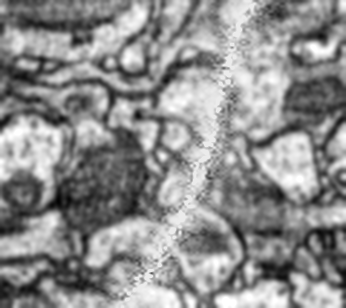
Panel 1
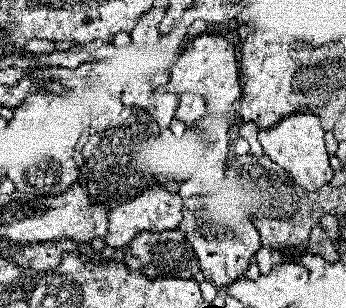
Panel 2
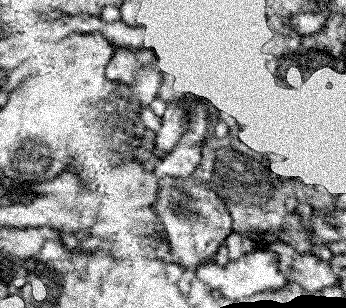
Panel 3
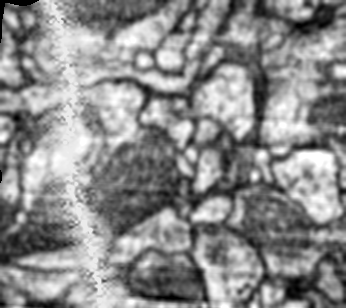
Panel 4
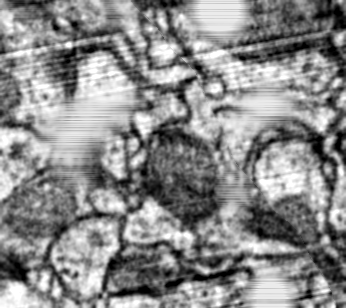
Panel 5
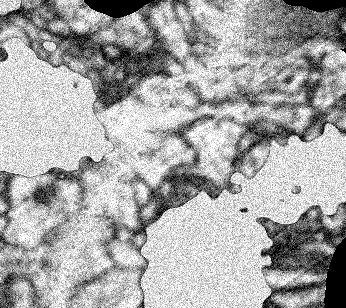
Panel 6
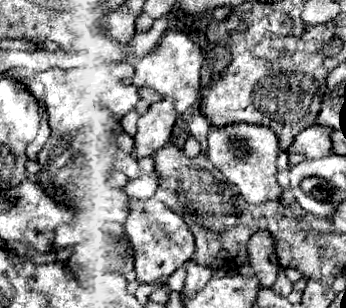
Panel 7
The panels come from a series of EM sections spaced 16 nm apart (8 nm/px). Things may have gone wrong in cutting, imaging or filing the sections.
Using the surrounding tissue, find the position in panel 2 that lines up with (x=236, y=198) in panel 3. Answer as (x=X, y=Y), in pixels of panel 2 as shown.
(x=262, y=213)

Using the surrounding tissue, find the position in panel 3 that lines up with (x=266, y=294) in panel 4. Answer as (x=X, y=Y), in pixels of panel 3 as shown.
(x=233, y=246)

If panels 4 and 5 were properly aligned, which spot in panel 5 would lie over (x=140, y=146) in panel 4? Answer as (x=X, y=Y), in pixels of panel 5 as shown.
(x=184, y=142)

